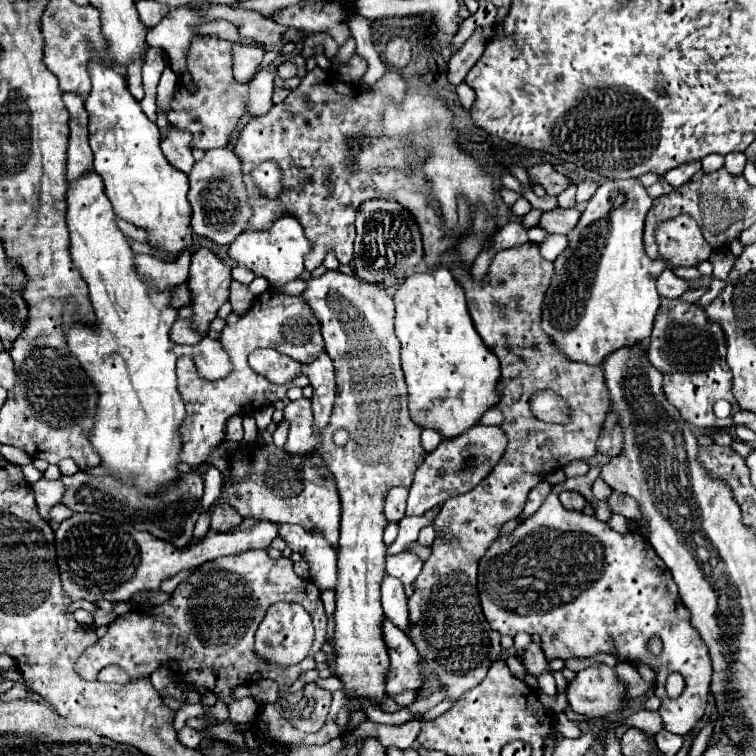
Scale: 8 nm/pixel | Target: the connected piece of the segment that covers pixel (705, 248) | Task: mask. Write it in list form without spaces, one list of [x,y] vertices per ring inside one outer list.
[[[678,215],[656,229],[656,243],[660,255],[670,261],[672,267],[696,265],[706,261],[712,253],[698,223],[690,215]]]

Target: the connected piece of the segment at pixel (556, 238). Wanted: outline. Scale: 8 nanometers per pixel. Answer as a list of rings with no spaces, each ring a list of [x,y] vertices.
[[[550,235],[544,243],[540,243],[542,255],[546,255],[548,261],[554,261],[566,247],[568,247],[568,237],[566,235]]]

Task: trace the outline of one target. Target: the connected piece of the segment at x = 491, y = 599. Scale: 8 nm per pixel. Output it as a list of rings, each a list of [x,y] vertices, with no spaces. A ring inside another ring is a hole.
[[[550,493],[532,517],[518,525],[508,537],[498,537],[486,549],[478,569],[478,591],[484,615],[492,629],[510,637],[520,631],[540,635],[546,659],[568,659],[574,655],[592,657],[598,653],[608,653],[624,657],[620,661],[628,661],[632,665],[654,667],[658,673],[654,695],[662,701],[658,711],[670,733],[686,735],[702,719],[712,677],[708,649],[702,643],[698,631],[690,627],[690,613],[678,597],[678,589],[676,583],[672,583],[670,571],[662,559],[654,555],[654,549],[638,531],[628,531],[626,535],[616,533],[596,517],[580,511],[566,511],[558,495]],[[650,637],[662,639],[662,655],[658,659],[654,659],[646,649]],[[672,671],[678,671],[686,681],[686,687],[678,699],[668,699],[664,691],[664,681]]]

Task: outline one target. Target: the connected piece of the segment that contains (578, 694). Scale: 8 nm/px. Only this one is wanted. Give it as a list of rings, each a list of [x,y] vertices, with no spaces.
[[[592,665],[576,675],[566,689],[568,705],[574,713],[586,717],[606,717],[624,703],[624,687],[616,681],[608,665]]]

